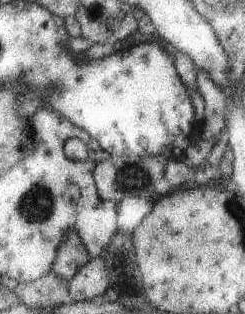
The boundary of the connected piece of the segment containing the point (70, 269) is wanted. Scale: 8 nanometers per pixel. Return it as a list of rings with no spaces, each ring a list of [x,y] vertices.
[[[76,231],[67,232],[51,272],[71,281],[91,256]]]

